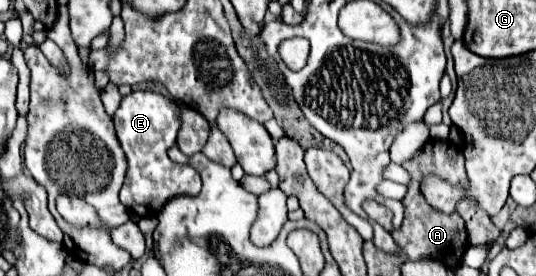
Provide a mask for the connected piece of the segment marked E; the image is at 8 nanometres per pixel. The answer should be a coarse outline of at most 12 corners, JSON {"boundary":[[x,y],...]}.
{"boundary":[[153,91],[123,97],[113,115],[127,155],[121,203],[147,217],[201,179],[167,157],[177,103]]}

